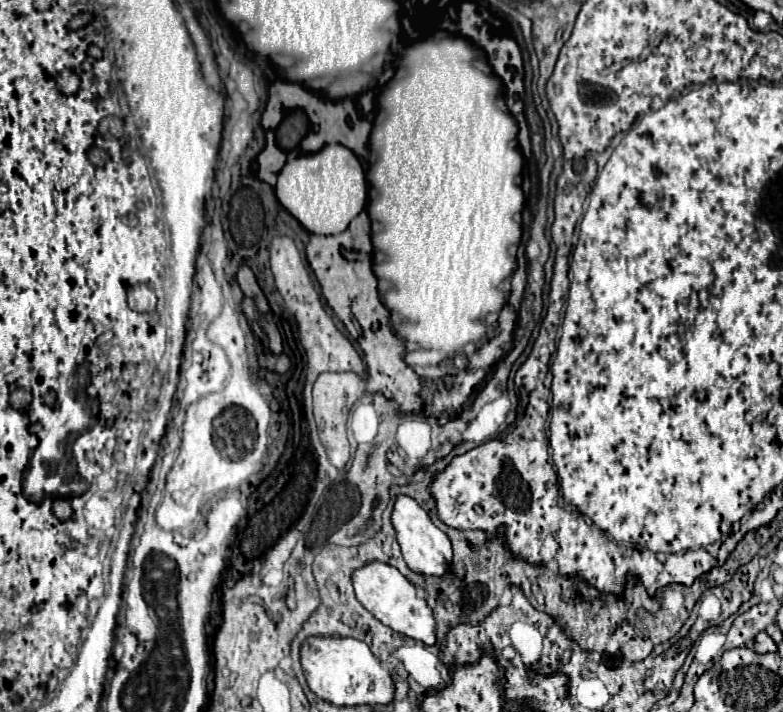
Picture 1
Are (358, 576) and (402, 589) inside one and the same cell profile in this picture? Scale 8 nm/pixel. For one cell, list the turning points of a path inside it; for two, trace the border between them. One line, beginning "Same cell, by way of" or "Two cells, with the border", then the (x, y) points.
Same cell, by way of (400, 589)

